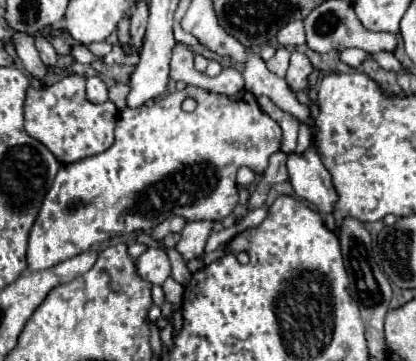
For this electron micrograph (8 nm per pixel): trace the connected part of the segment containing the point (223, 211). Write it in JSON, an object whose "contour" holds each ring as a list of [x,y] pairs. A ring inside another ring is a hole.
{"contour":[[[186,86],[184,90],[172,92],[166,98],[156,100],[154,106],[122,110],[114,136],[116,140],[108,150],[72,164],[64,164],[58,170],[30,232],[30,272],[52,268],[108,238],[138,230],[152,230],[170,216],[184,216],[186,220],[222,220],[230,216],[238,204],[234,182],[236,170],[248,166],[254,174],[264,174],[270,156],[280,150],[282,142],[280,126],[260,110],[254,94],[242,90],[226,96],[198,86]],[[186,96],[196,98],[198,106],[194,112],[182,110],[180,104]]]}

